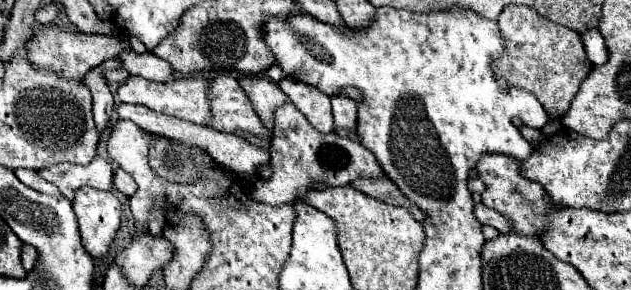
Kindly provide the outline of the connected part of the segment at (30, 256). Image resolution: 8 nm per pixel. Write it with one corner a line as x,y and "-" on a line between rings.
23,245
21,261
23,261
23,267
25,267
27,271
33,271
33,265
37,263
37,259
39,259
37,249
35,249
35,247
31,247
31,245

